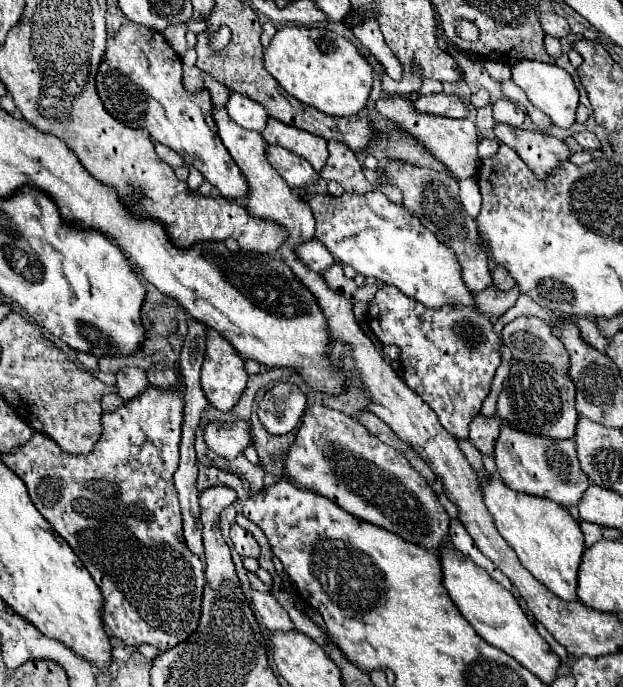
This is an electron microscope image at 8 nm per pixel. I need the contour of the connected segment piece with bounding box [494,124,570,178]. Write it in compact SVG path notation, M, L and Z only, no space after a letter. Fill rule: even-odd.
M494 124L494 134L502 144L516 150L538 178L546 178L550 168L570 158L570 150L562 140L542 132Z

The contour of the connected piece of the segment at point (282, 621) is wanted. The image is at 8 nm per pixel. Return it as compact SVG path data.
M252 590L252 610L256 612L256 618L272 632L294 630L294 624L288 612L278 604L278 600L272 594L262 594Z

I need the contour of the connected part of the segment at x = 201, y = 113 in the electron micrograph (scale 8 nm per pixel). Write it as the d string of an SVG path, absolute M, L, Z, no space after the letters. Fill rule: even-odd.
M126 22L116 36L108 38L106 54L100 64L98 94L104 108L122 124L130 128L144 128L154 142L166 144L176 150L188 166L194 166L204 178L220 190L224 198L242 198L248 194L246 178L226 152L226 146L218 138L212 120L210 92L188 92L182 84L182 60L172 52L160 32Z

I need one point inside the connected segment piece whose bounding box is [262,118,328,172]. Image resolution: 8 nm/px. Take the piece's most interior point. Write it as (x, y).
(313, 148)

